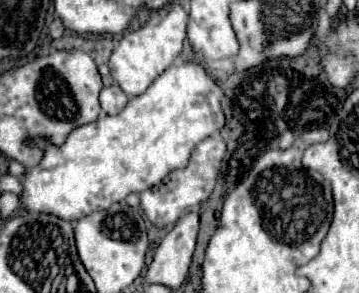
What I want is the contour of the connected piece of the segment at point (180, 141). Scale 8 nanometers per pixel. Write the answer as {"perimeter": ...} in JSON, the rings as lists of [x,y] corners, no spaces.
{"perimeter":[[[185,61],[165,69],[153,85],[139,97],[131,97],[127,107],[119,115],[101,115],[95,123],[77,127],[69,133],[61,147],[49,145],[47,141],[37,141],[45,149],[41,163],[29,169],[23,177],[21,205],[27,211],[51,211],[65,221],[77,221],[93,211],[107,209],[113,203],[123,201],[129,193],[141,193],[159,185],[173,169],[183,169],[189,163],[191,151],[197,143],[211,137],[225,127],[223,119],[223,89],[207,73],[201,63]]]}

